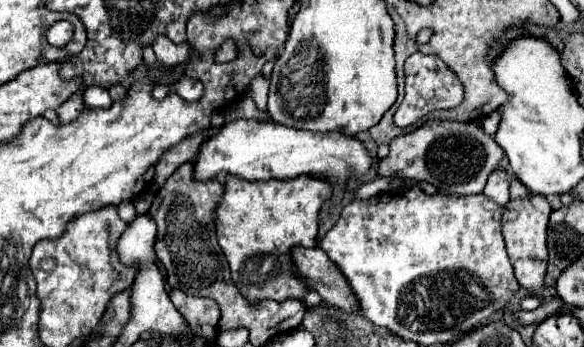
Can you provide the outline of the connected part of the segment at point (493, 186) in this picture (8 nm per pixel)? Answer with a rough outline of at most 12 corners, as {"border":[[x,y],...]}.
{"border":[[494,169],[484,187],[484,195],[500,205],[510,201],[514,175]]}

